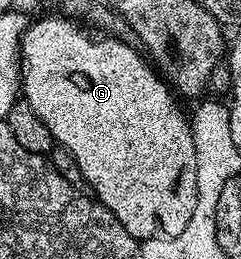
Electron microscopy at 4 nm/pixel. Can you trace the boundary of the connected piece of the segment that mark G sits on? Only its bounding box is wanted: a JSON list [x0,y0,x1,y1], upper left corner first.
[21,16,198,239]

